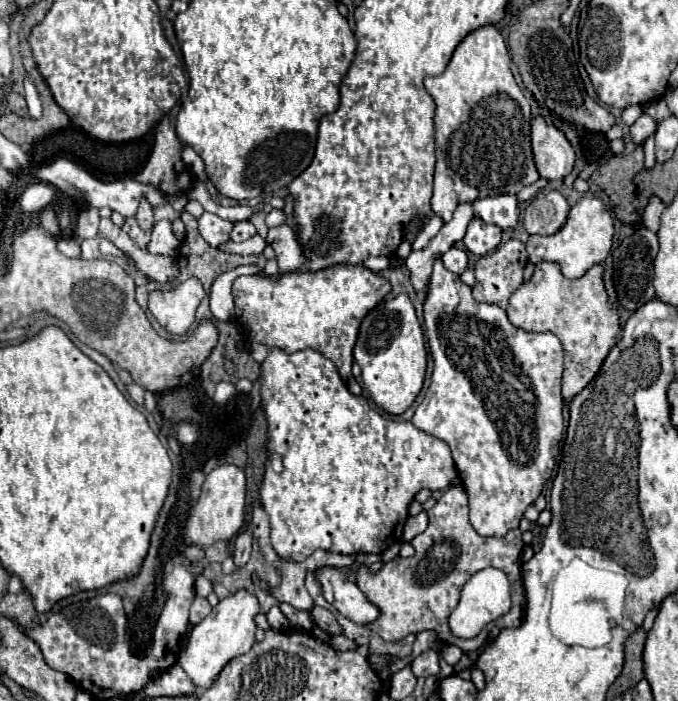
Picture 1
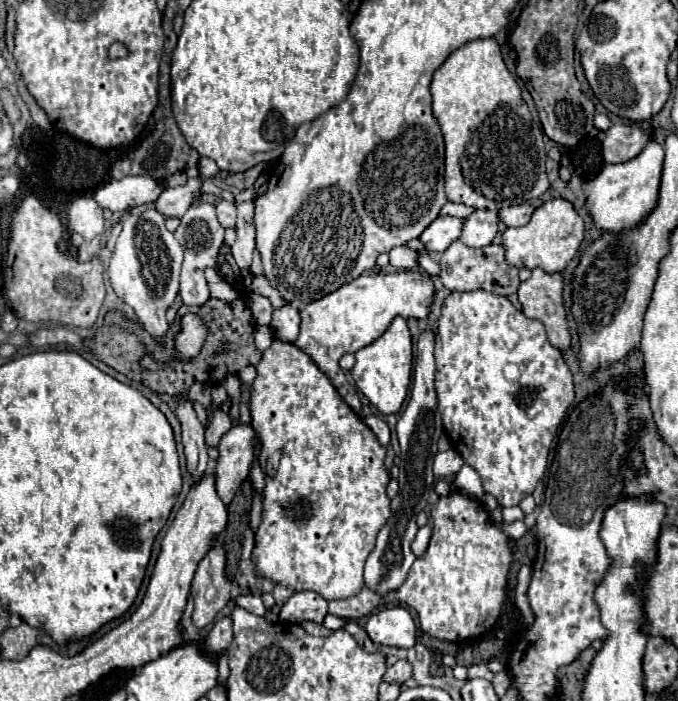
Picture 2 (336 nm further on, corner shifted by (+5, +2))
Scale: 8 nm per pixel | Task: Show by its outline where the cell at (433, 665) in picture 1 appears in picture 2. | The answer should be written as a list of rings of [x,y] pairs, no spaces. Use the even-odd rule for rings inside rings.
[[[398,661],[392,667],[388,667],[384,673],[384,681],[396,683],[396,685],[402,685],[410,677],[412,677],[412,665],[408,661]]]

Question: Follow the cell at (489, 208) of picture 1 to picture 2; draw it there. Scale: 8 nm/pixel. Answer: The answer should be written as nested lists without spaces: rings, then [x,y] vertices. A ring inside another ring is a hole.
[[[438,217],[432,221],[420,235],[420,241],[426,251],[444,251],[452,241],[456,241],[462,233],[462,223],[464,219],[456,217]]]

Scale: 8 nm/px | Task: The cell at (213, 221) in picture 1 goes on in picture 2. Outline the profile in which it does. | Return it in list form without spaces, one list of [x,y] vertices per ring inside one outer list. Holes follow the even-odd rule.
[[[204,203],[200,207],[190,207],[182,215],[180,225],[174,231],[174,237],[178,239],[178,243],[182,245],[182,249],[184,250],[184,259],[180,274],[180,297],[182,297],[184,305],[202,307],[210,299],[208,283],[204,279],[204,269],[216,265],[218,249],[220,249],[220,245],[224,241],[224,227],[220,227],[220,221],[216,219],[214,205]]]

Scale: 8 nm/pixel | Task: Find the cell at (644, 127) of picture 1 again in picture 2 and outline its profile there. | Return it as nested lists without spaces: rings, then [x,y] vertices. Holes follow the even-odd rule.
[[[634,123],[612,125],[606,131],[606,139],[602,141],[602,155],[606,163],[624,163],[634,159],[644,145],[648,143],[648,135]]]

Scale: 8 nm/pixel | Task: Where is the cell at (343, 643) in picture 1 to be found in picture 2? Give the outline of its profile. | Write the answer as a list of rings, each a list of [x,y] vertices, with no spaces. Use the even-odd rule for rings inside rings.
[[[302,621],[300,627],[304,627],[304,631],[310,633],[310,635],[322,635],[322,637],[328,637],[328,635],[332,633],[332,631],[326,629],[324,625],[318,625],[318,623],[312,623],[312,621]]]

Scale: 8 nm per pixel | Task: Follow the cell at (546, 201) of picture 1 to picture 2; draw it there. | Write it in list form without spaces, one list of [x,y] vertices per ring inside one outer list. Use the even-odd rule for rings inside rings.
[[[522,203],[522,205],[516,205],[516,207],[508,207],[508,209],[502,209],[498,213],[500,221],[506,223],[506,227],[522,227],[530,221],[534,213],[534,207],[528,205],[528,203]]]

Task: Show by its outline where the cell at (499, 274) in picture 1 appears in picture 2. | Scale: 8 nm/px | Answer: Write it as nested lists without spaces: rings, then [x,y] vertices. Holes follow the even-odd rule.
[[[454,241],[440,259],[440,279],[444,283],[446,289],[450,291],[476,291],[476,289],[484,289],[496,295],[512,295],[516,293],[520,279],[518,279],[518,269],[508,265],[504,259],[504,249],[500,245],[486,245],[480,249],[472,249],[466,247],[462,241]]]

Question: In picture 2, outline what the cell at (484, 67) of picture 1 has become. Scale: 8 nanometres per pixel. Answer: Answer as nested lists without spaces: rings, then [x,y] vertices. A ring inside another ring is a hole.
[[[476,39],[456,49],[434,73],[432,79],[434,115],[440,121],[444,143],[446,143],[446,195],[452,203],[464,203],[466,207],[482,209],[504,209],[520,205],[528,199],[540,197],[548,189],[546,177],[546,149],[544,133],[532,121],[530,109],[522,99],[516,79],[508,73],[500,47],[494,39]]]

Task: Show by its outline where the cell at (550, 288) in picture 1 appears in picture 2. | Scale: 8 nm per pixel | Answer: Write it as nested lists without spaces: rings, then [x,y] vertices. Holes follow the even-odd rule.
[[[534,269],[532,277],[520,283],[518,299],[526,317],[544,323],[548,341],[556,349],[566,351],[570,347],[570,333],[562,301],[562,275]]]

